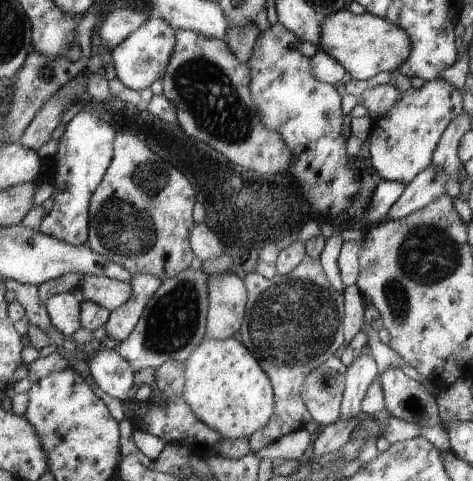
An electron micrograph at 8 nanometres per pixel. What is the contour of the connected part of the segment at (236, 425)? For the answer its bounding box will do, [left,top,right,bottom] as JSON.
[182,337,273,439]

